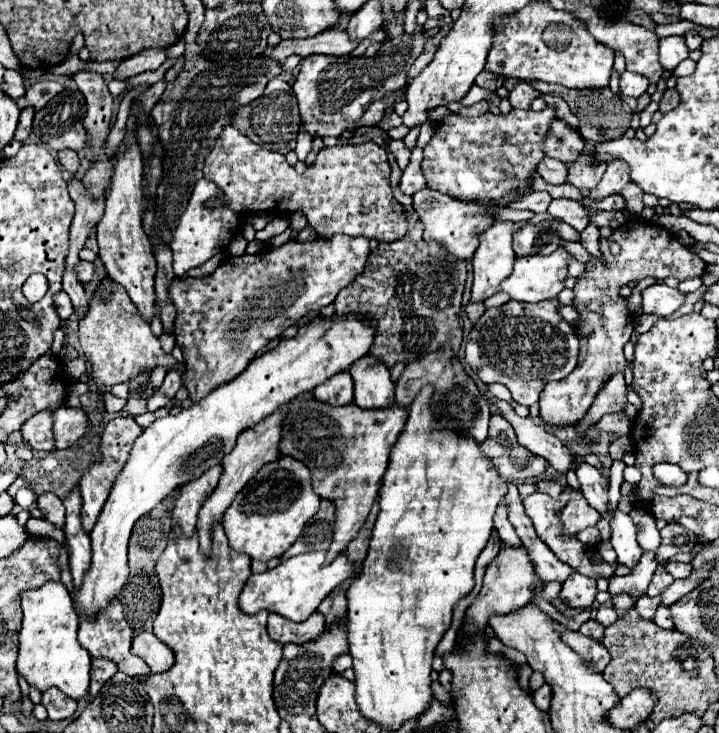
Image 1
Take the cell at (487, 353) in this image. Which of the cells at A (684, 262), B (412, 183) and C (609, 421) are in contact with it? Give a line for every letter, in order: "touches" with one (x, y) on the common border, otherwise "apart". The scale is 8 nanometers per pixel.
A: touches (573, 368)
B: apart
C: apart

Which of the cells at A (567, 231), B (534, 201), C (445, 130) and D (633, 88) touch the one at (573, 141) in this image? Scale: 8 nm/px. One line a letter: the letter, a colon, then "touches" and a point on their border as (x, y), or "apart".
A: apart
B: apart
C: touches (545, 136)
D: apart

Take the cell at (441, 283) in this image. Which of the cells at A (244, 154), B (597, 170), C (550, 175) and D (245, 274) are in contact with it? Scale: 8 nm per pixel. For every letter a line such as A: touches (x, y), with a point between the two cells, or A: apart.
A: touches (395, 240)
B: apart
C: apart
D: touches (353, 280)

